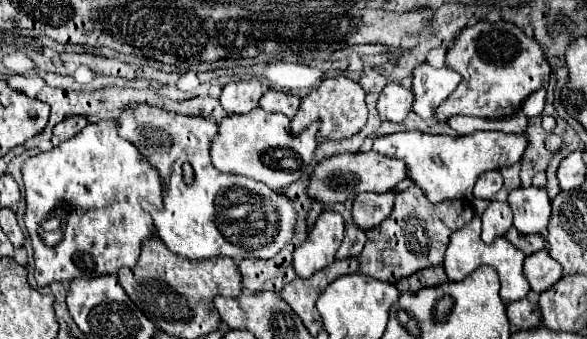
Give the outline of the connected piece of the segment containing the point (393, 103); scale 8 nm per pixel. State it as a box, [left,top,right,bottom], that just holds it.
[377,83,413,123]

